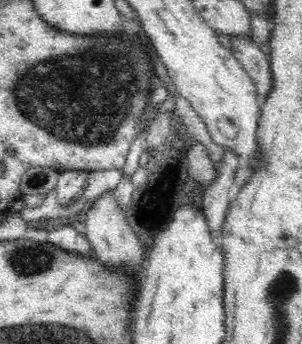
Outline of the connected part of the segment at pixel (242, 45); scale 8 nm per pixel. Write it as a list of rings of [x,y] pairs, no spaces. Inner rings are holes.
[[[249,35],[232,36],[230,39],[232,54],[249,73],[256,86],[257,100],[263,104],[272,87],[272,70],[268,56]]]

